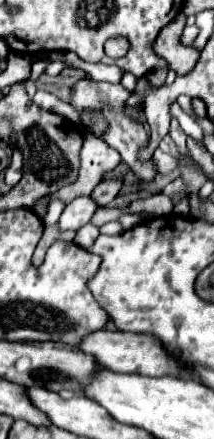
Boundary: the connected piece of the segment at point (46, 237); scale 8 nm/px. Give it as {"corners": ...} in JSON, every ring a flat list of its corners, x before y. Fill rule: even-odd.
{"corners":[[58,223,45,226,41,242,37,244,35,254,33,254,33,258,31,258,33,266,41,266,41,264,43,264,45,252,47,252,47,248,49,248,55,240,73,241,73,236,75,236,75,232,59,230]]}

